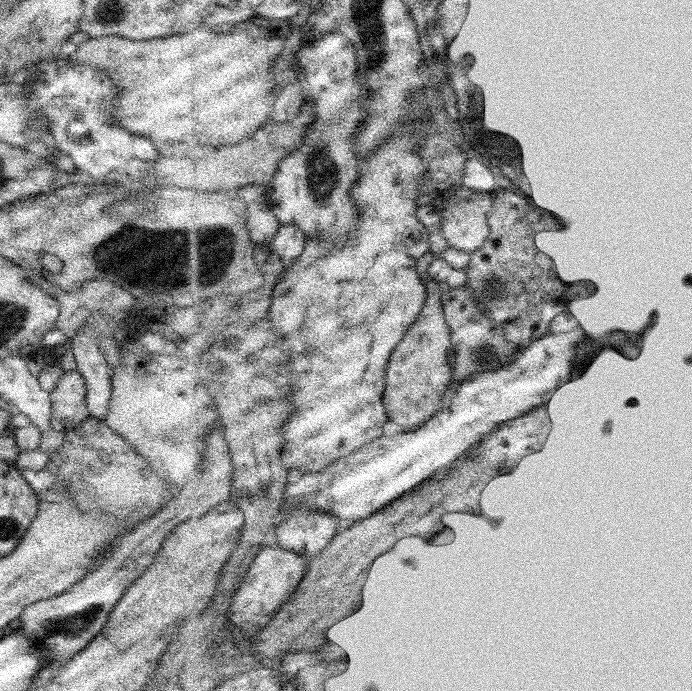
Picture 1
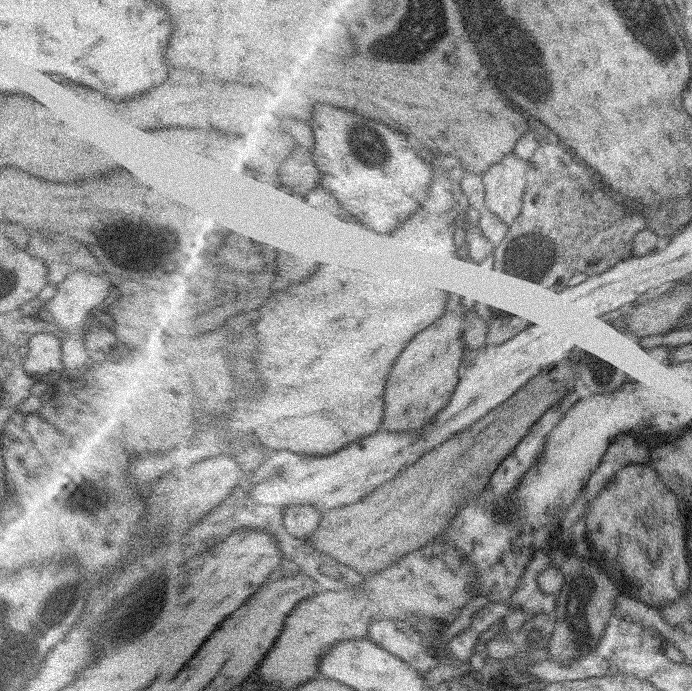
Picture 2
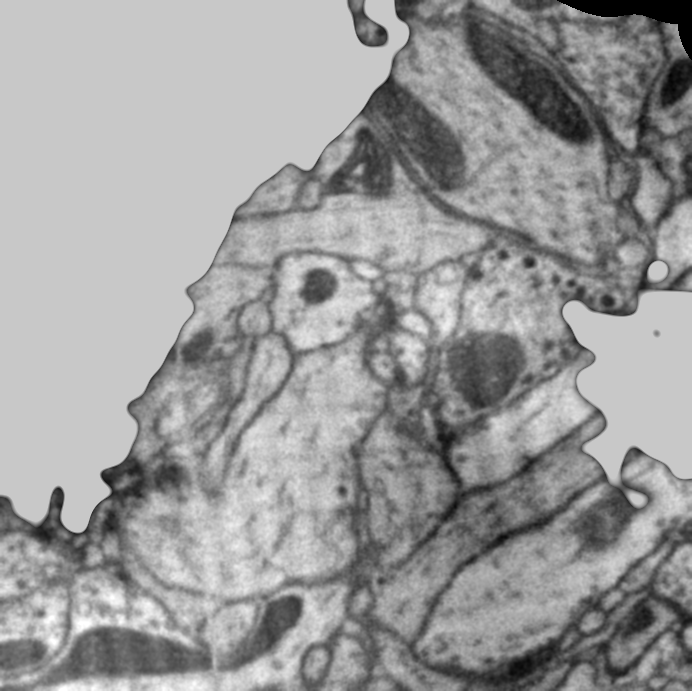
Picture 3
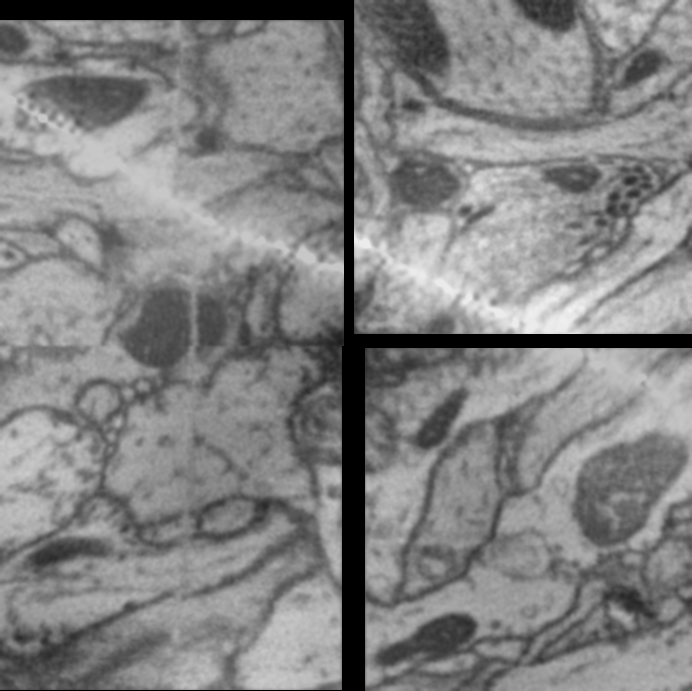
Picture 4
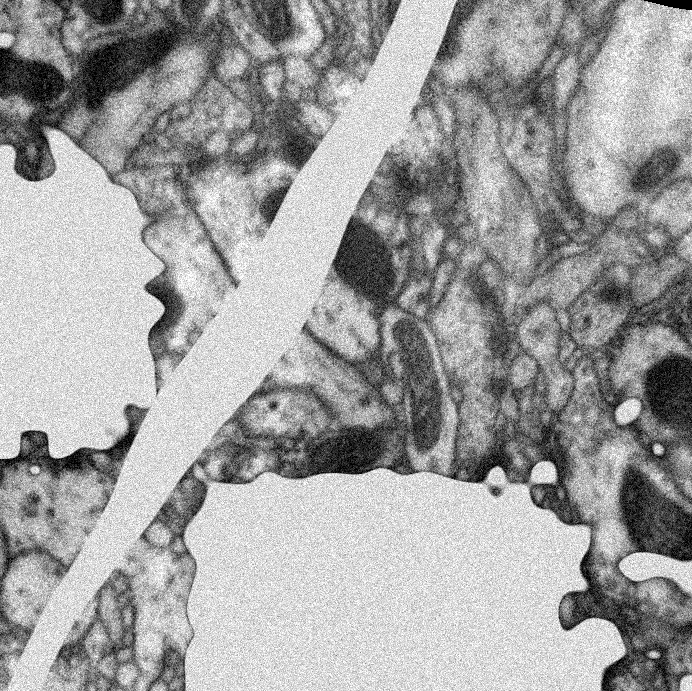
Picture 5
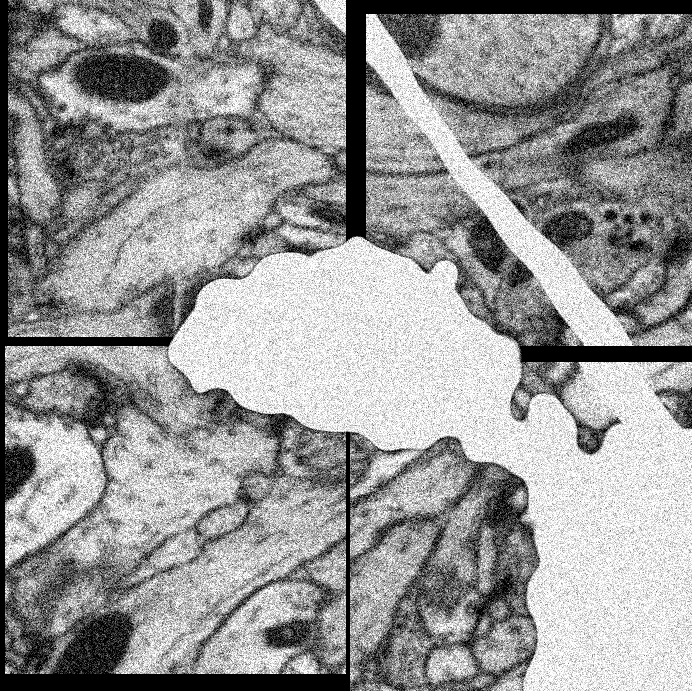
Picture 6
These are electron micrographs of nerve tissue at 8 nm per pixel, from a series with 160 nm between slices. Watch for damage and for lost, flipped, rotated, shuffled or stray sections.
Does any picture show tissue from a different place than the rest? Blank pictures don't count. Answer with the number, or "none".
5

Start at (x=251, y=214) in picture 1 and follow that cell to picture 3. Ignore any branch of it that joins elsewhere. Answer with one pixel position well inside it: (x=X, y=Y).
(x=256, y=321)

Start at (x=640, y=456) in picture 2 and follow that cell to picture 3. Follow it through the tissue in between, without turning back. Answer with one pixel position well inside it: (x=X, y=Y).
(x=641, y=576)

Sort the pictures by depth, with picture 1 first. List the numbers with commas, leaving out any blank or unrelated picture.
1, 2, 3, 4, 6

